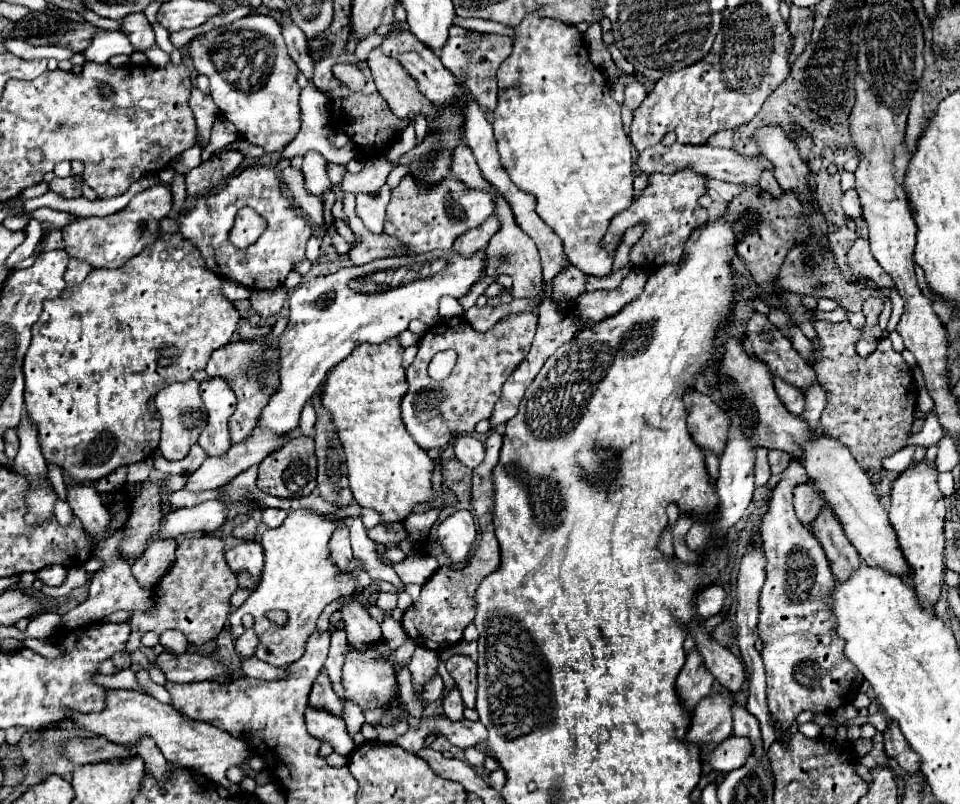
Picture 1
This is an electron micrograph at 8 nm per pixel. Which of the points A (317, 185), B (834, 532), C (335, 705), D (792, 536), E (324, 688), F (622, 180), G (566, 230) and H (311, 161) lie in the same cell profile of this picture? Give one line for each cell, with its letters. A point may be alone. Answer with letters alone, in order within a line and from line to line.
A H
B
C E
D
F G

